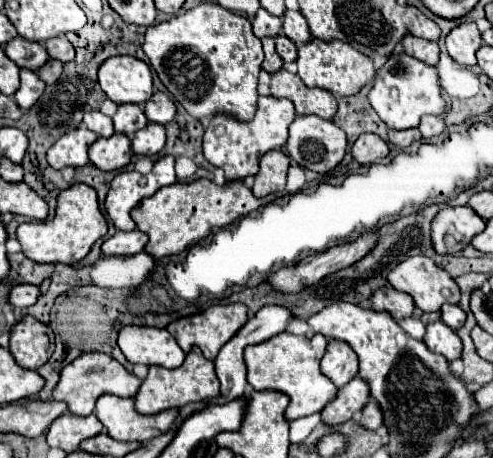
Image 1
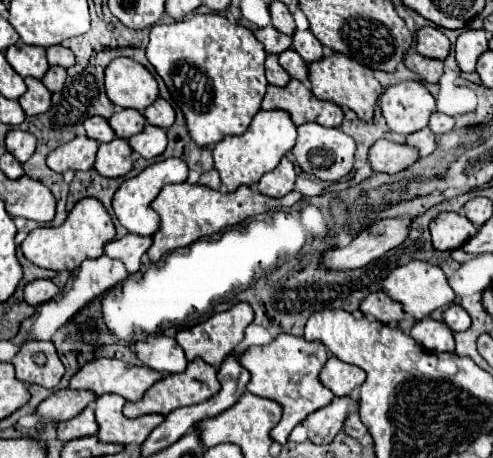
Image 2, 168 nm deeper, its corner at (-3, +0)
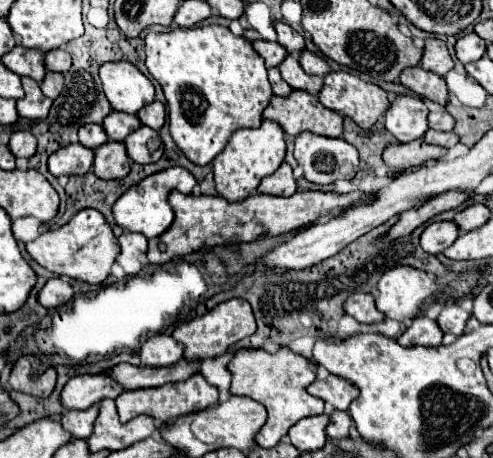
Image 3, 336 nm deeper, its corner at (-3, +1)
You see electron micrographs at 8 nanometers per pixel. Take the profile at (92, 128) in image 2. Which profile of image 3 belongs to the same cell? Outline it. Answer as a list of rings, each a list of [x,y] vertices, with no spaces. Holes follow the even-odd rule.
[[[84,124],[80,130],[78,130],[78,136],[80,136],[80,144],[96,150],[98,146],[102,146],[104,142],[108,142],[108,136],[106,136],[106,130],[102,130],[100,124]]]

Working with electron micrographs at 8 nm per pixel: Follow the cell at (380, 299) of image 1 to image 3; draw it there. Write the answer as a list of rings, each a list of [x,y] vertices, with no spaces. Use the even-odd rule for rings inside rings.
[[[352,294],[346,300],[344,306],[346,314],[354,316],[358,322],[362,324],[374,324],[374,322],[382,322],[384,314],[380,314],[380,310],[376,310],[376,300],[372,294]]]

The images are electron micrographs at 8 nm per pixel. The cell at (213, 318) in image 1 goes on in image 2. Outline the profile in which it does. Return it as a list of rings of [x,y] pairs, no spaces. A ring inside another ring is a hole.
[[[236,303],[236,305],[232,305],[228,311],[216,313],[216,315],[212,315],[210,319],[206,319],[204,323],[198,323],[198,325],[194,325],[194,327],[190,327],[190,329],[178,331],[176,341],[178,341],[180,347],[184,349],[188,361],[194,361],[196,357],[200,357],[200,359],[206,361],[208,365],[220,367],[222,361],[232,353],[232,349],[244,339],[244,329],[252,323],[252,319],[254,319],[252,307],[250,307],[248,303]]]

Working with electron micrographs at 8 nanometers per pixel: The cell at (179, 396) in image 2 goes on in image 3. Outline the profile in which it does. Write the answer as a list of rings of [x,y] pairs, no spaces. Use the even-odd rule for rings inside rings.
[[[194,374],[192,378],[188,378],[184,382],[172,382],[172,384],[160,386],[160,388],[142,388],[142,390],[132,390],[132,392],[122,392],[116,398],[120,422],[128,422],[140,414],[148,414],[158,422],[168,422],[178,416],[204,410],[216,402],[218,402],[218,388],[208,384],[202,374]]]

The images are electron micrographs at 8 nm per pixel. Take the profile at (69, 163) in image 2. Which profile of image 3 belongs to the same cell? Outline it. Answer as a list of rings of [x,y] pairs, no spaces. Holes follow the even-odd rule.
[[[80,144],[64,146],[56,150],[52,158],[48,158],[48,170],[54,176],[86,174],[92,164],[94,164],[94,150],[88,150],[86,146]]]

